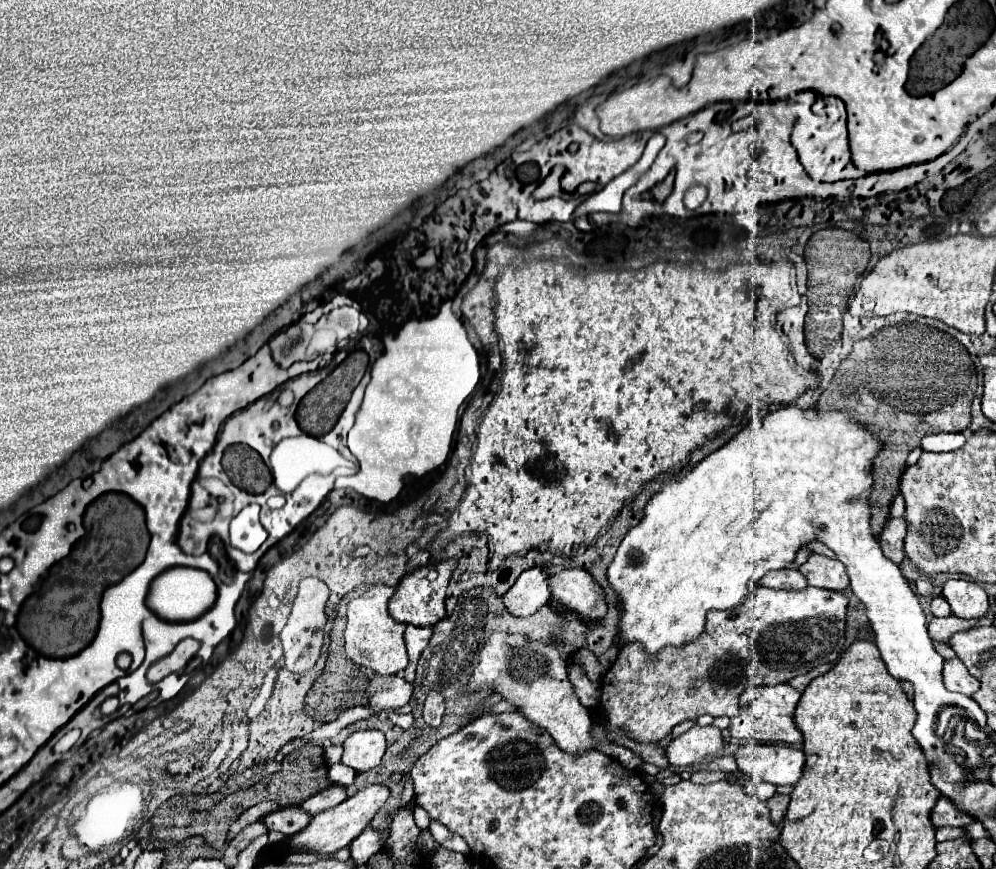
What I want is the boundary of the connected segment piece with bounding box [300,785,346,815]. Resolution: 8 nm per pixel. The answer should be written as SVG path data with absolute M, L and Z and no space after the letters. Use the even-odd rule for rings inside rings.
M332 785L328 789L324 789L322 793L310 797L308 801L304 801L300 805L300 809L306 811L306 813L310 813L310 815L318 815L318 813L322 813L322 811L326 811L330 807L336 807L344 799L346 799L346 789L340 787L340 785Z

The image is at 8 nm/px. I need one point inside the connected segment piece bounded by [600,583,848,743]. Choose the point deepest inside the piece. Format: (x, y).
(776, 634)

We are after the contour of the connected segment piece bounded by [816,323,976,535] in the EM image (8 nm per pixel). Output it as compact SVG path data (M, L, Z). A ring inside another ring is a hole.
M898 323L856 341L850 355L840 363L830 385L820 395L816 409L820 413L844 411L866 423L884 441L884 449L874 459L874 487L870 497L874 535L882 533L890 517L890 505L898 495L908 453L920 447L924 435L968 429L974 391L976 369L966 349L948 333L938 333L938 329L920 323Z

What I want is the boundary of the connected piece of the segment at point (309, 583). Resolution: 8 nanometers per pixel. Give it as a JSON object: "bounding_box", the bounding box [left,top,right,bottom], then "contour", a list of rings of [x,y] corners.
{"bounding_box":[280,577,328,673],"contour":[[[308,577],[298,585],[298,595],[294,599],[292,605],[292,613],[288,617],[288,623],[284,625],[280,639],[284,645],[284,657],[286,657],[286,667],[294,673],[302,673],[306,669],[310,669],[318,657],[320,657],[320,649],[324,643],[324,625],[326,625],[326,601],[328,601],[328,587],[322,583],[322,579],[316,577]]]}

